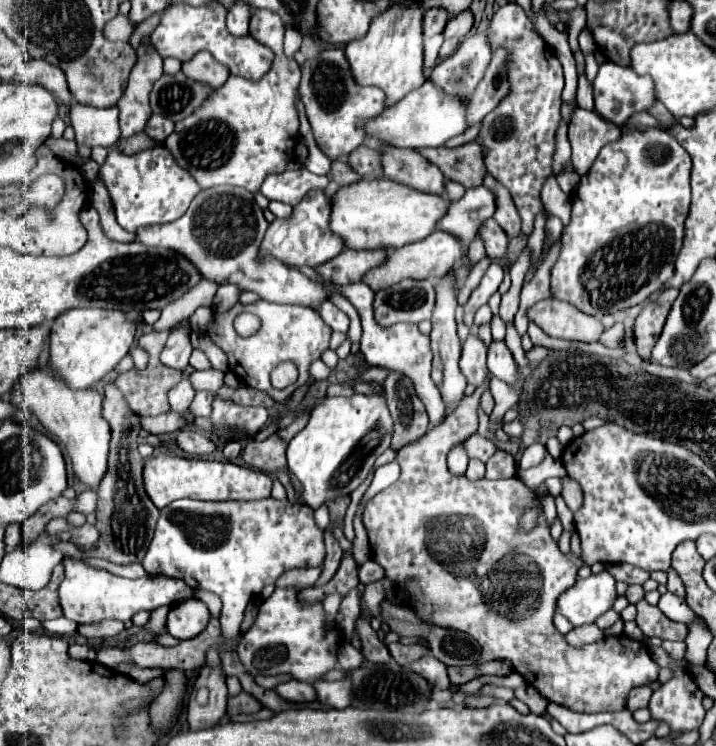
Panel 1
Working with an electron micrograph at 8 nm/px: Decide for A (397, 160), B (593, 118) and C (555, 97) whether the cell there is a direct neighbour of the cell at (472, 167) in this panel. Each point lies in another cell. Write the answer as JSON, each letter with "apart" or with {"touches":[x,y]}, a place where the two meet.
{"A":{"touches":[431,162]},"B":"apart","C":{"touches":[482,155]}}

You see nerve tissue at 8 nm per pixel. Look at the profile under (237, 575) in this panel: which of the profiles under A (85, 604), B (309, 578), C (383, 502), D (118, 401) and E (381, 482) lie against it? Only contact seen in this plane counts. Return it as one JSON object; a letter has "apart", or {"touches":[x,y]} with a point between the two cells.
{"A":{"touches":[175,578]},"B":{"touches":[296,568]},"C":"apart","D":{"touches":[152,536]},"E":"apart"}

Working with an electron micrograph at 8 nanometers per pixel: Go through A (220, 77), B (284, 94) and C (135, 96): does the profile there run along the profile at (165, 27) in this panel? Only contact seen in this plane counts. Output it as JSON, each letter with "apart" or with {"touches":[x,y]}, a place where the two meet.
{"A":{"touches":[212,57]},"B":{"touches":[266,70]},"C":{"touches":[156,49]}}

